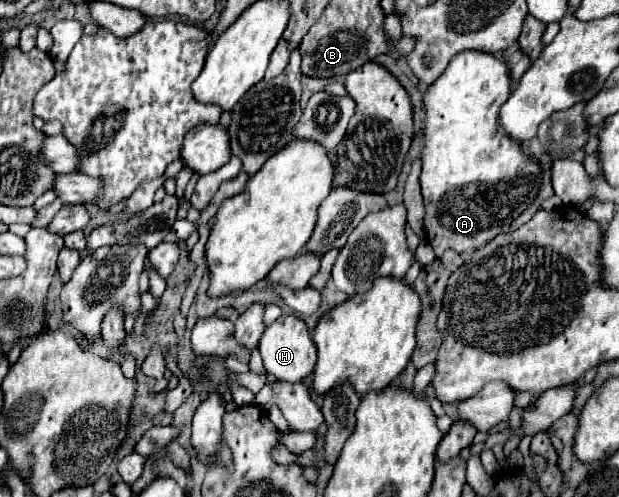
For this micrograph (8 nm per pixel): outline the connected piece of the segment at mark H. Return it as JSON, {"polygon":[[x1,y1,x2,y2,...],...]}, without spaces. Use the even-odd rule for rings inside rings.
{"polygon":[[282,314,274,324,270,324,264,330,260,340,260,354,268,374,286,382,300,382,302,378,312,374,316,364,316,346,310,338,308,326,304,324,302,318,290,316,290,314]]}

